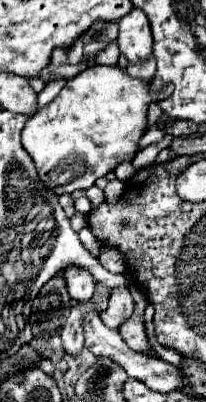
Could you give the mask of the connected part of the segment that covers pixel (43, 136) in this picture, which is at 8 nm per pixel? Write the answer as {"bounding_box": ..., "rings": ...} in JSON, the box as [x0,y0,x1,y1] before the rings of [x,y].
{"bounding_box":[21,65,155,195],"rings":[[[117,65],[87,67],[69,79],[61,93],[25,123],[21,145],[33,159],[39,179],[51,187],[53,193],[63,195],[89,189],[119,163],[135,157],[151,101],[155,101],[155,97],[149,95],[149,83],[127,77]]]}

